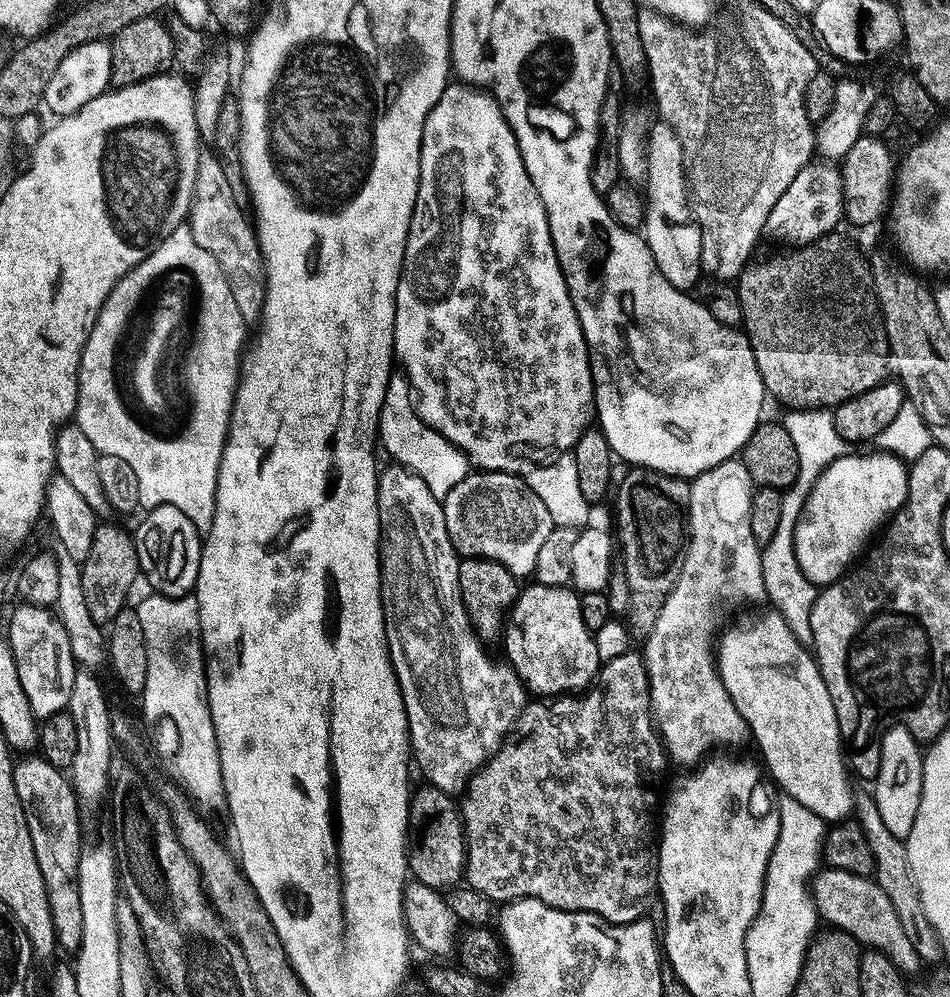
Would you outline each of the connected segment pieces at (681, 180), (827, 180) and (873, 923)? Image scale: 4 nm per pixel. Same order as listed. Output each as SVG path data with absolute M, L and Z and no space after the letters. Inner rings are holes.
M656 122L649 127L648 139L648 196L646 192L646 207L644 210L644 222L642 235L650 246L650 254L654 254L656 268L676 288L692 290L702 280L702 238L700 237L700 225L694 219L694 208L690 203L688 194L688 179L684 173L684 155L682 154L682 142L678 142L678 134L670 125Z
M813 159L786 186L782 198L774 202L774 210L766 214L763 235L772 240L781 240L788 246L807 246L816 243L821 236L835 233L836 228L845 219L844 215L844 183L839 167L835 163L823 159Z
M825 867L811 881L810 895L816 905L819 919L823 923L824 920L828 923L825 925L842 932L849 932L857 944L871 946L875 951L884 953L904 974L922 968L921 958L906 938L897 911L874 879L850 874L846 870Z

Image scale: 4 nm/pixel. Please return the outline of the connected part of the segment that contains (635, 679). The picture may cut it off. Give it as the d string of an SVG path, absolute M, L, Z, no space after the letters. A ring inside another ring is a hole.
M629 650L618 654L618 658L610 658L603 661L600 665L600 672L596 675L596 681L592 683L592 687L579 694L565 694L555 698L545 699L543 702L529 703L519 720L516 721L514 729L515 735L520 735L520 740L515 738L509 739L500 745L498 751L489 759L487 764L483 764L479 772L472 773L466 791L463 793L462 799L462 817L464 823L464 840L467 848L467 860L464 866L464 876L466 877L467 887L474 891L480 892L486 899L493 902L507 902L509 900L521 900L522 898L534 898L546 902L546 906L551 908L561 908L567 912L594 912L597 916L601 916L604 920L609 920L612 924L629 924L635 920L641 919L645 915L644 912L651 902L652 896L658 892L658 877L660 875L660 845L658 843L658 816L652 813L652 807L656 804L656 783L664 776L664 771L670 767L670 760L664 750L664 741L660 739L660 733L656 727L656 722L652 718L652 703L650 702L650 690L648 689L648 675L646 674L646 666L644 665L643 655L639 651ZM600 804L636 804L636 812L619 812L616 808L600 808Z

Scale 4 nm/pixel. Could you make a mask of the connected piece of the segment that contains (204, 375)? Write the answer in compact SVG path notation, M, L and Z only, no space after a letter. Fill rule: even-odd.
M186 226L176 228L142 263L134 265L127 276L116 283L114 290L110 290L106 298L96 324L89 330L88 340L84 344L80 359L80 389L76 399L74 422L82 430L82 434L90 438L90 442L100 456L118 458L126 462L130 470L134 470L134 478L137 479L138 484L138 498L168 496L168 488L192 488L192 484L200 480L200 476L192 476L196 468L218 468L220 465L222 450L228 439L228 423L232 417L232 402L236 398L237 382L237 380L228 380L228 384L220 384L220 334L224 334L224 330L246 330L246 321L242 318L242 314L238 314L238 306L234 302L234 297L230 295L230 286L226 286L226 278L218 262L214 262L214 258L210 258L210 254L206 254L206 250L198 246L198 242L194 242L194 234ZM168 264L188 264L188 268L196 268L196 276L200 276L200 288L204 288L200 356L192 356L192 364L188 368L188 372L192 372L192 392L196 392L196 420L192 420L192 432L188 432L184 440L176 440L176 444L160 444L160 440L152 440L152 436L144 436L144 432L140 432L140 428L136 428L136 424L132 424L132 420L128 420L128 416L120 412L120 404L116 404L116 392L112 392L112 344L116 344L116 332L120 332L120 324L124 324L124 316L128 316L128 308L136 304L136 296L140 296L140 288L144 288L144 284L148 284L148 280L152 280L152 276L156 276L160 268L168 268Z

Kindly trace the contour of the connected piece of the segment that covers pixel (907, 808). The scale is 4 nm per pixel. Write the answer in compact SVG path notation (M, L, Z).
M903 725L889 728L878 744L878 767L874 781L874 799L882 823L895 838L907 841L910 830L914 830L914 818L918 818L918 802L922 798L922 774L924 752L920 742Z

